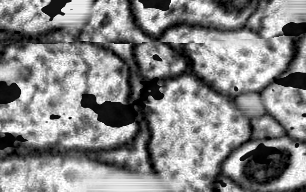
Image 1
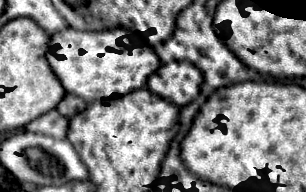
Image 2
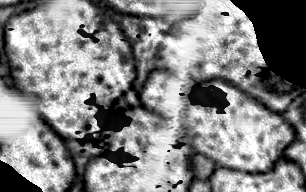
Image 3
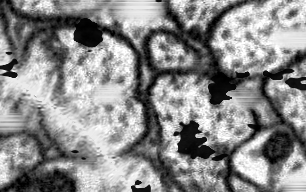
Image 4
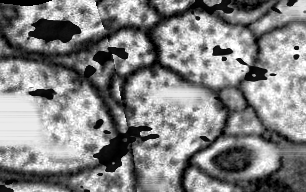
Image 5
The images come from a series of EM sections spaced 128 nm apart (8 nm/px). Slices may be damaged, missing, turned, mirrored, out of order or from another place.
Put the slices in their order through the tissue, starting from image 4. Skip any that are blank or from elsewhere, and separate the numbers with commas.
4, 3, 1, 2, 5

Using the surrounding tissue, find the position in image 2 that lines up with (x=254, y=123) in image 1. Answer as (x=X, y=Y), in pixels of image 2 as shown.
(x=56, y=119)

